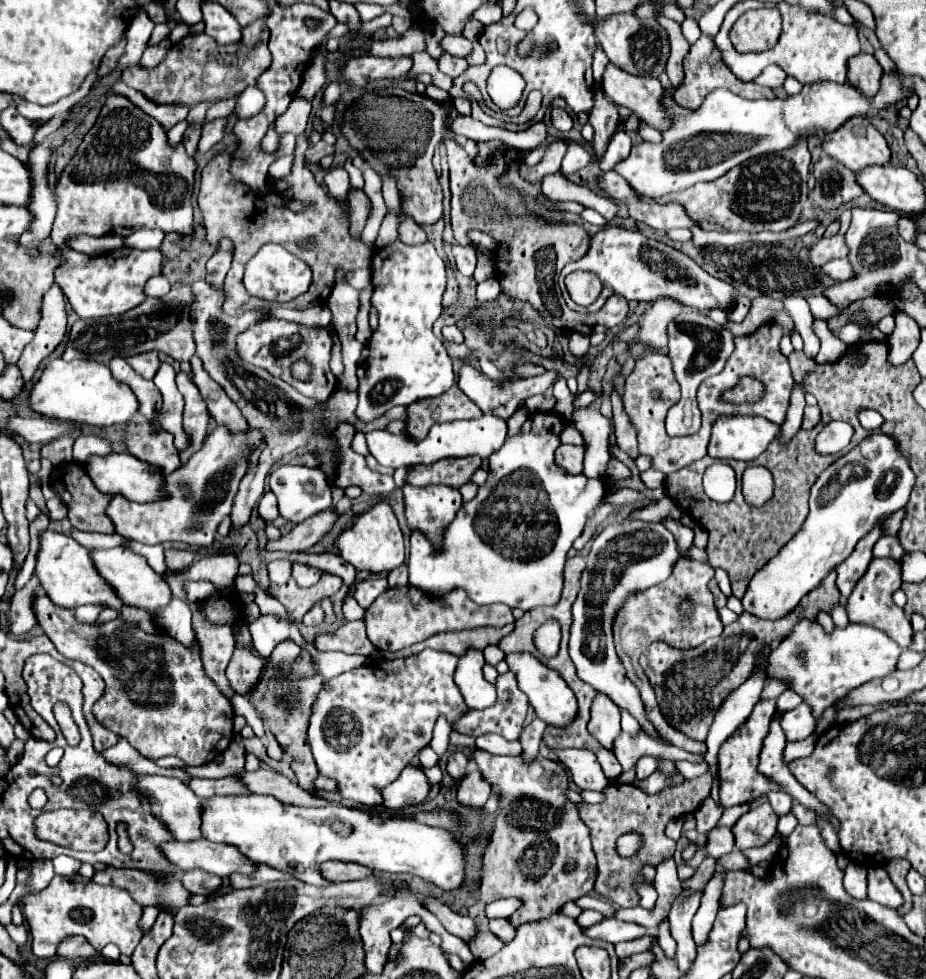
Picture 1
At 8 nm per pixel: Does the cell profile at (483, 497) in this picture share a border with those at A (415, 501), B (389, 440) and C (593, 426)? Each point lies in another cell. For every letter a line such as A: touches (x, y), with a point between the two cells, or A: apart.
A: touches (443, 532)
B: touches (499, 448)
C: touches (591, 477)

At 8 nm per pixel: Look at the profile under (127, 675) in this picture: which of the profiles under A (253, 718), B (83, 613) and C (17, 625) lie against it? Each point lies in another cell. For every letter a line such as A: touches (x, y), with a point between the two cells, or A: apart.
A: touches (232, 708)
B: touches (80, 622)
C: touches (34, 609)

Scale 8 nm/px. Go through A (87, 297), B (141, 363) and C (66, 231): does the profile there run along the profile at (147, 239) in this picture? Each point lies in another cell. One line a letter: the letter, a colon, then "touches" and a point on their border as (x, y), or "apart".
A: touches (140, 248)
B: apart
C: touches (145, 228)

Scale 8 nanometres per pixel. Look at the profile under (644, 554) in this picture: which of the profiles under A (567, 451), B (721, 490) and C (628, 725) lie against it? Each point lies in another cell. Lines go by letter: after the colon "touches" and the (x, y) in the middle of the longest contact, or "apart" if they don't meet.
A: apart
B: apart
C: touches (632, 715)

